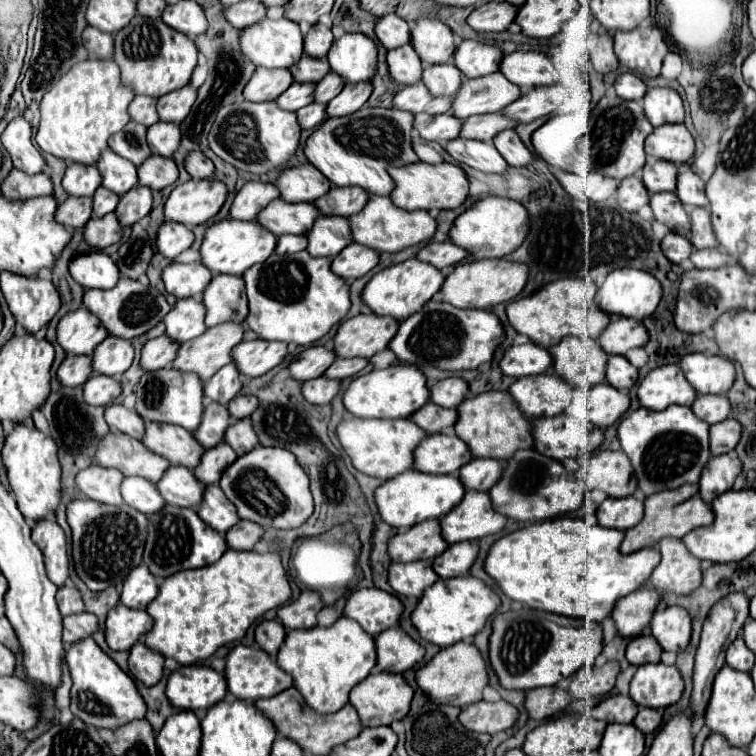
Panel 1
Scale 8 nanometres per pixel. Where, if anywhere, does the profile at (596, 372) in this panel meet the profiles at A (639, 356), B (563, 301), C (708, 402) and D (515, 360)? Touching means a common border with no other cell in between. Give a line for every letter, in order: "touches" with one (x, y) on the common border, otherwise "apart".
A: apart
B: touches (560, 340)
C: apart
D: touches (550, 356)

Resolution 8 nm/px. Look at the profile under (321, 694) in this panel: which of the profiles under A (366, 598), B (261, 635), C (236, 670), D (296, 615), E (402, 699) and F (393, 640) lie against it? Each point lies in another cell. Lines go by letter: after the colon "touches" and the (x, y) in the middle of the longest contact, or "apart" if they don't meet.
A: touches (359, 625)
B: touches (281, 644)
C: touches (284, 670)
D: touches (302, 629)
E: touches (356, 684)
F: touches (375, 654)

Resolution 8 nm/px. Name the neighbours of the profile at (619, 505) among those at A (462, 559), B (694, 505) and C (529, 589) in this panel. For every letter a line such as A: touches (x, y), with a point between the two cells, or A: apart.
A: apart
B: touches (641, 518)
C: touches (609, 528)

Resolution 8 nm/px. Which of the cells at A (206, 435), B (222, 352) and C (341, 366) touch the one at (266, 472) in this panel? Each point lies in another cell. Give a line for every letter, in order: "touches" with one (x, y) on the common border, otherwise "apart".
A: apart
B: apart
C: apart

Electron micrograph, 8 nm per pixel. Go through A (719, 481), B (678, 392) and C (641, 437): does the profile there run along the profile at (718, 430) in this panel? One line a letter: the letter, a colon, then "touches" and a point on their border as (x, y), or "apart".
A: touches (721, 454)
B: apart
C: touches (708, 440)

